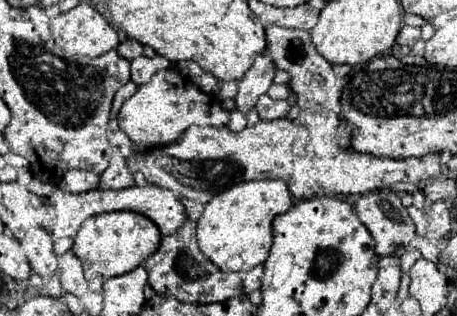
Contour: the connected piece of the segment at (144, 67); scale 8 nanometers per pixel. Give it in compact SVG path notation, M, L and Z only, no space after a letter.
M139 55L131 61L131 79L135 85L143 85L153 73L173 67L173 61L165 55L155 55L153 59L147 59L145 55Z

